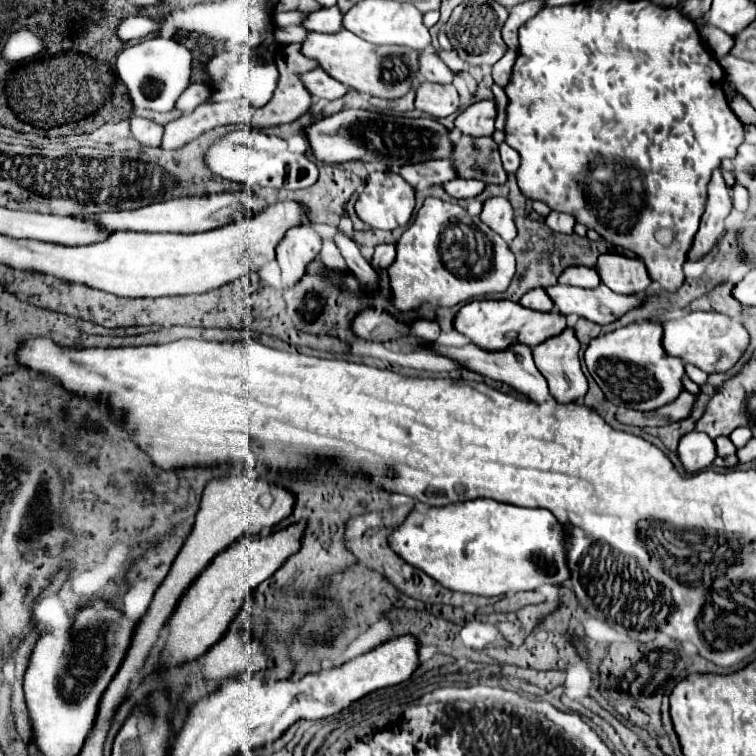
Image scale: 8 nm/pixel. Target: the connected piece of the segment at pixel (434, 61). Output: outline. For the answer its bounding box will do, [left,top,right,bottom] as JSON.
[418,51,452,83]

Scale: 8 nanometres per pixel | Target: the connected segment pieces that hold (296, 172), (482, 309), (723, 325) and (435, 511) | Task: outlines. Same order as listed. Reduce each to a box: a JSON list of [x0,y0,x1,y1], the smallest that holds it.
[[206,129,318,191],[454,301,568,351],[662,311,750,373],[388,497,570,595]]

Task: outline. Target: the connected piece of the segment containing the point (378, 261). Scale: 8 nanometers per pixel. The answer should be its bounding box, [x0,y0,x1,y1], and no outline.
[372,245,396,269]

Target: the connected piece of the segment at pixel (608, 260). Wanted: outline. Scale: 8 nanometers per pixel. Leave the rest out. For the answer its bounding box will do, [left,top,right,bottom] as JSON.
[598,253,652,295]

